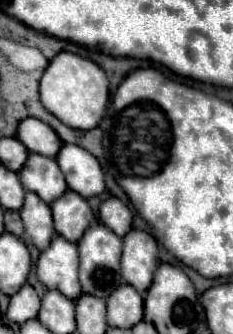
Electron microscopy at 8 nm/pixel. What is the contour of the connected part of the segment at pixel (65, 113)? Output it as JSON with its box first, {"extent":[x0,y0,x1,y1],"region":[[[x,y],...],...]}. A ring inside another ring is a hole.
{"extent":[40,52,108,130],"region":[[[60,52],[46,68],[40,80],[40,100],[48,112],[70,128],[92,130],[100,124],[108,106],[108,78],[104,70],[92,60],[70,52]]]}

